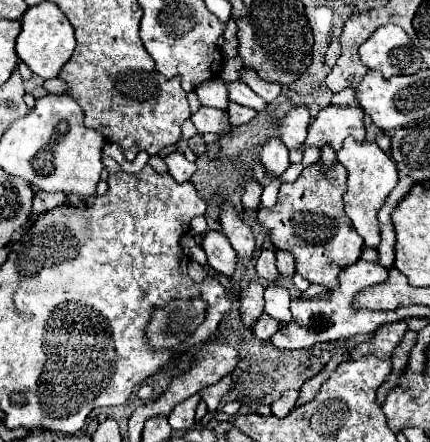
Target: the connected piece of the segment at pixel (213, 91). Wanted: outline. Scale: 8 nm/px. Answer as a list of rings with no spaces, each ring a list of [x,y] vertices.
[[[214,77],[214,81],[204,81],[194,91],[196,91],[202,105],[228,109],[228,91],[226,91],[226,85],[220,77]]]

